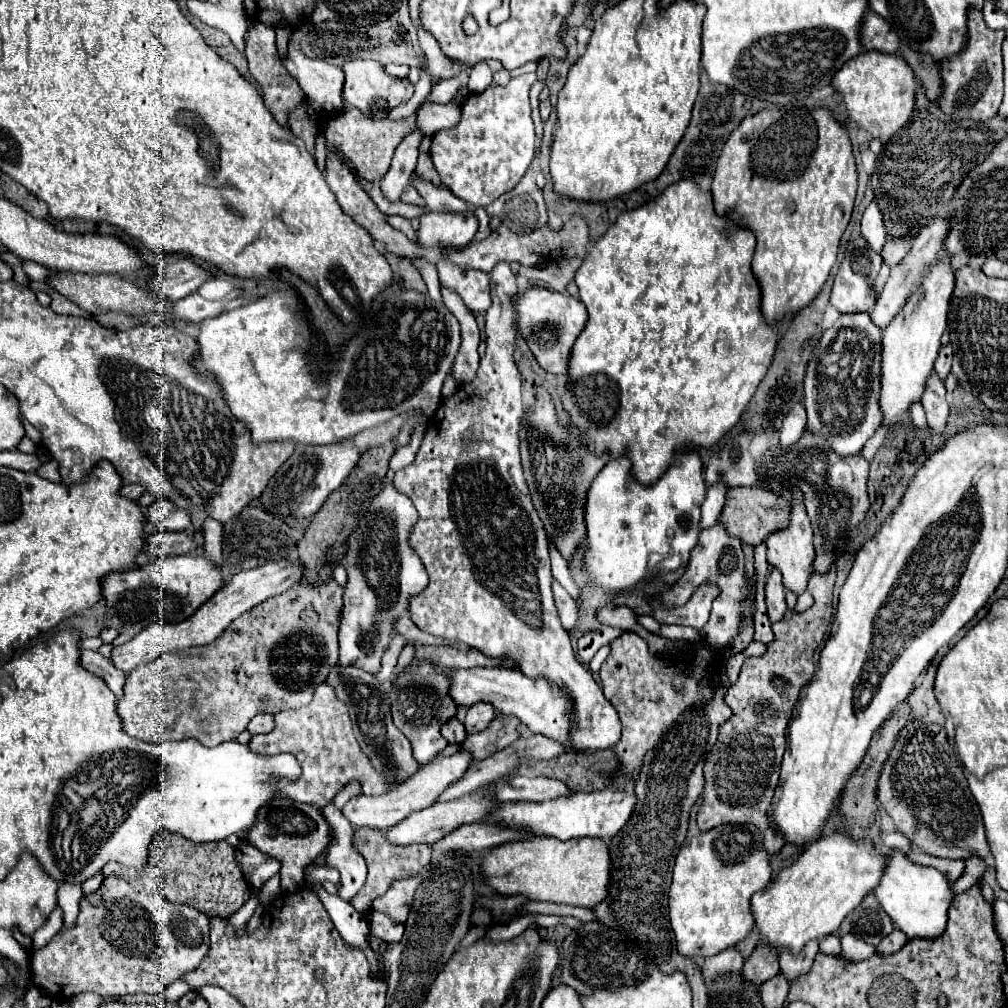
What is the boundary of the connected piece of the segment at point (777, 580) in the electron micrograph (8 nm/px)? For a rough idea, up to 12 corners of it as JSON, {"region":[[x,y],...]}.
{"region":[[777,567],[765,583],[767,615],[779,621],[785,611],[785,587]]}

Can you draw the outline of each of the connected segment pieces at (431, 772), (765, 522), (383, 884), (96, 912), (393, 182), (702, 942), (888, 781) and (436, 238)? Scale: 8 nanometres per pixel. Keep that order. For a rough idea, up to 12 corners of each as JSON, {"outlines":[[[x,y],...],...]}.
{"outlines":[[[469,753],[433,759],[387,795],[351,797],[355,829],[381,829],[429,807],[461,779]],[[761,487],[725,495],[719,521],[731,537],[759,545],[785,527],[785,499]],[[355,831],[369,869],[355,897],[361,913],[393,881],[417,875],[429,845],[393,847],[381,831]],[[109,877],[31,955],[53,1001],[157,995],[209,955],[209,917]],[[411,131],[381,179],[387,201],[399,201],[417,165],[423,135]],[[719,825],[677,853],[677,951],[711,957],[753,929],[769,855]],[[913,719],[877,803],[929,855],[989,855],[941,725]],[[471,211],[425,213],[419,219],[421,247],[463,249],[477,233]]]}

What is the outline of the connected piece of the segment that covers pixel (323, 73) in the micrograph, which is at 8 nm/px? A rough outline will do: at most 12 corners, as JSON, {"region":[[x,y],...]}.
{"region":[[295,29],[281,65],[299,81],[315,111],[343,109],[343,71],[309,59],[299,43],[309,31]]}

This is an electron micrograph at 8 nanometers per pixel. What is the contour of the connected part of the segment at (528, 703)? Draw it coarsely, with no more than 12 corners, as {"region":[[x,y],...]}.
{"region":[[451,669],[449,697],[489,701],[567,743],[571,699],[517,669]]}

